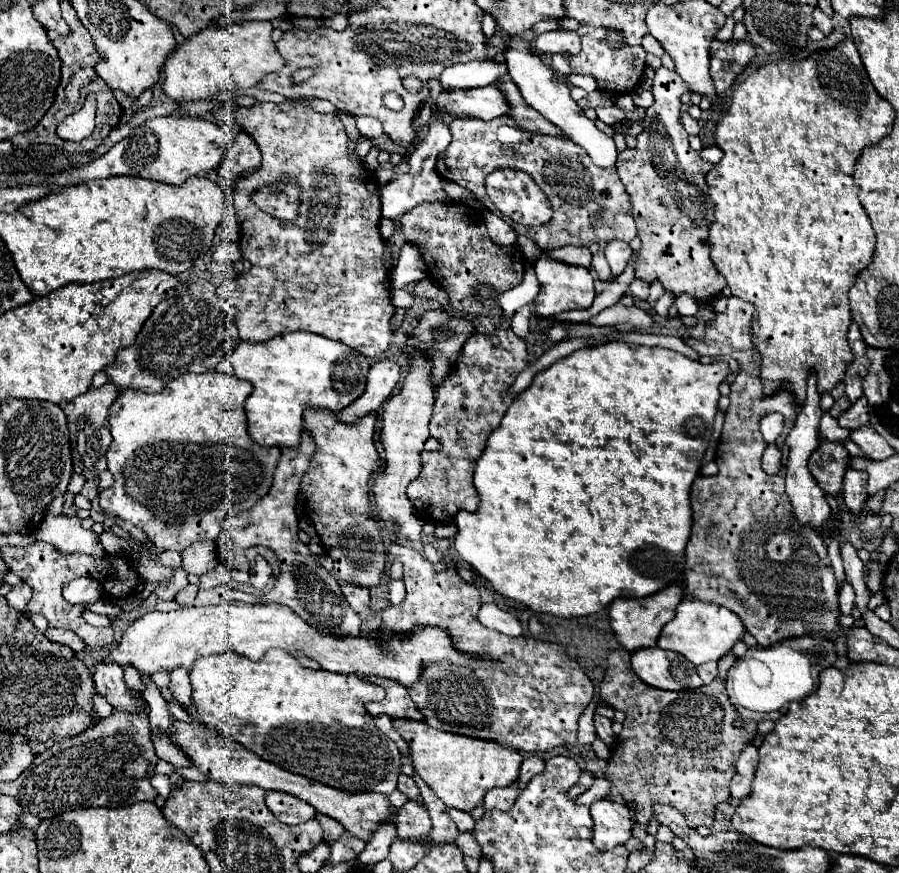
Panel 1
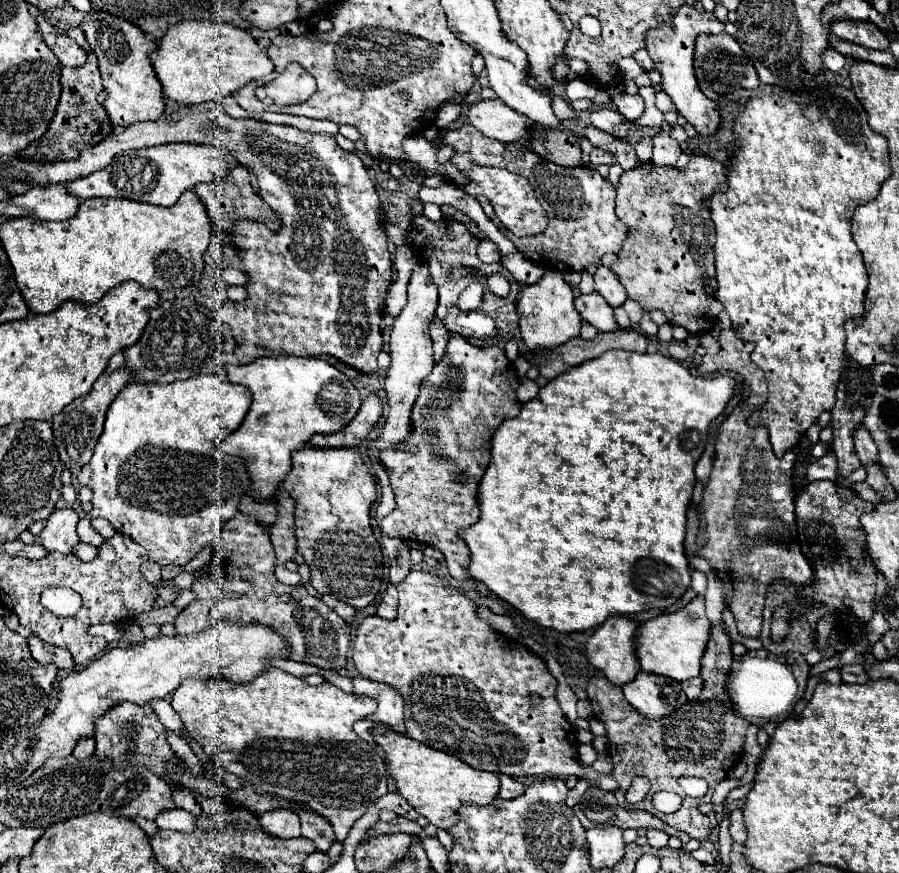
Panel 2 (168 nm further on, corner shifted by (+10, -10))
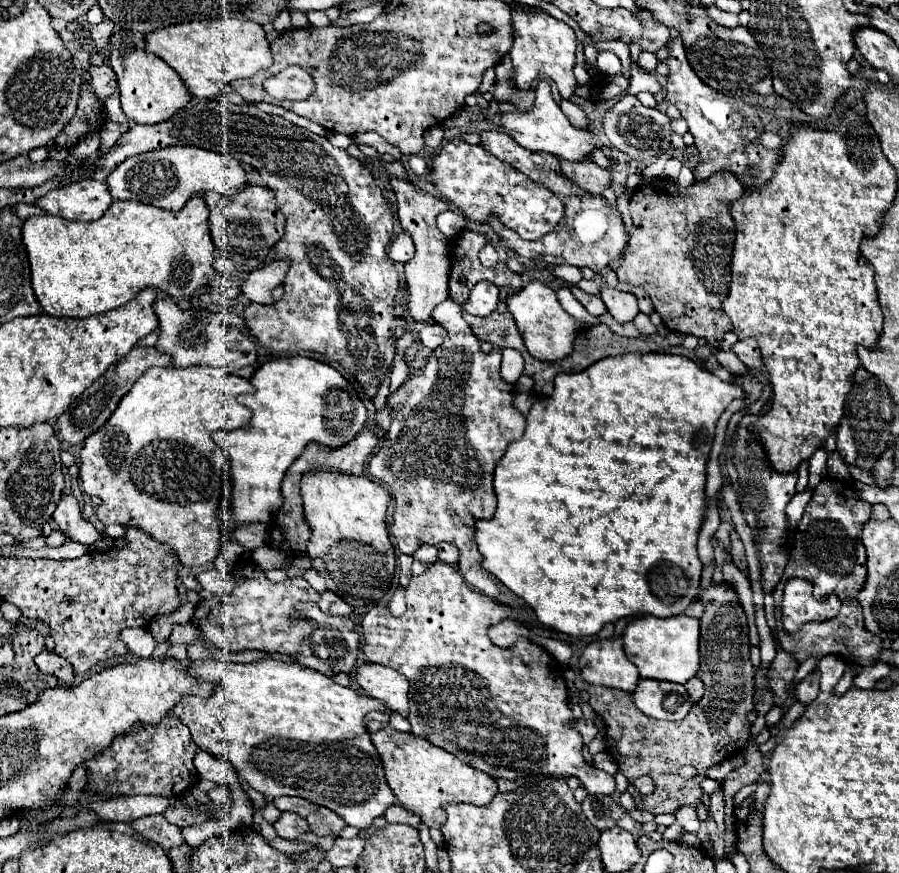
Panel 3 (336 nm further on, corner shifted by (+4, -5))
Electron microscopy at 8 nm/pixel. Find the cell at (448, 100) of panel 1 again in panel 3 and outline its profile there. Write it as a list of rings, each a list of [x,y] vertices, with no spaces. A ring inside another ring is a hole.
[[[540,80],[540,84],[536,86],[534,106],[530,110],[502,112],[500,114],[500,126],[522,148],[534,150],[534,152],[548,152],[548,154],[566,158],[570,162],[578,162],[578,160],[590,156],[590,152],[596,148],[596,136],[594,134],[578,130],[568,122],[568,118],[564,116],[560,106],[556,104],[556,100],[552,96],[552,90],[550,90],[550,84],[546,80]]]

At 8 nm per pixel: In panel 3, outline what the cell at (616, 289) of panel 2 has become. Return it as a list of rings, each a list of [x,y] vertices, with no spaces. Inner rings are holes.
[[[608,284],[600,288],[600,298],[606,304],[608,312],[618,322],[630,322],[638,314],[638,302],[636,296],[630,292],[622,292],[618,288],[610,288]]]

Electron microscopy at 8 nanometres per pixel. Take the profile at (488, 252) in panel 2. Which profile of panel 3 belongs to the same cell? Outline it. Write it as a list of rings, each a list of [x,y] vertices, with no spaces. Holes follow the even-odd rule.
[[[486,244],[482,250],[480,250],[480,262],[486,266],[486,268],[492,268],[498,264],[498,252],[494,250],[492,244]]]

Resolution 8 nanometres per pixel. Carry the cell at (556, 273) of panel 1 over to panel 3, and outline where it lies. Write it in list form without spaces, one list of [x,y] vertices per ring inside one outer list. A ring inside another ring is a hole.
[[[532,280],[528,286],[524,286],[518,294],[512,294],[508,300],[508,310],[512,312],[516,326],[526,342],[528,352],[538,360],[556,362],[566,358],[574,350],[574,338],[578,334],[578,320],[572,318],[558,302],[556,290],[552,290],[550,284],[542,280]]]

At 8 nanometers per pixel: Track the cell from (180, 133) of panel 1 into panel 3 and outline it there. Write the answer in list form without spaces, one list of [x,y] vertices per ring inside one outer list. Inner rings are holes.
[[[168,146],[140,156],[132,156],[116,166],[108,178],[108,192],[116,200],[136,200],[164,210],[180,210],[192,194],[214,190],[224,196],[238,194],[246,186],[246,172],[232,156],[196,148],[196,146]]]

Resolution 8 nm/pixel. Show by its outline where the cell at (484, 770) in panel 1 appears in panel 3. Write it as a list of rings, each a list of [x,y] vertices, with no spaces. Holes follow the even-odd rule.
[[[368,722],[366,728],[384,764],[388,786],[396,794],[400,806],[420,816],[428,828],[432,828],[432,824],[428,824],[428,812],[438,810],[448,802],[468,802],[484,806],[496,796],[498,784],[492,776],[460,762],[454,754],[436,748],[428,740],[414,736],[412,732],[398,732],[390,726],[380,726],[380,722]]]

